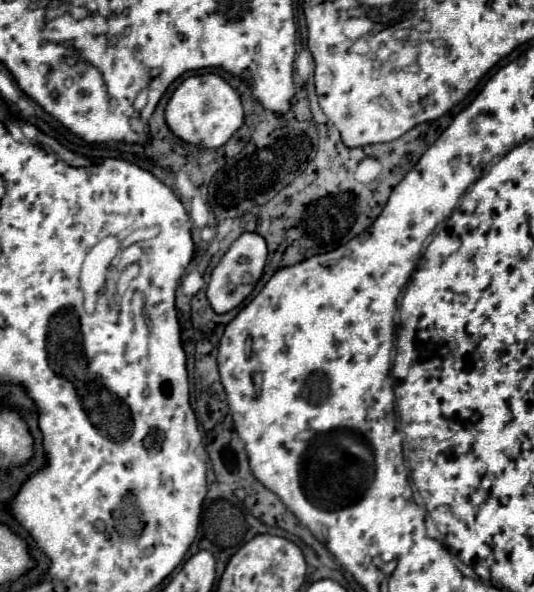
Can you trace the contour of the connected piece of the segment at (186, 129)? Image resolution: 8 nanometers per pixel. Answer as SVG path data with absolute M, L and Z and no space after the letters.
M206 73L186 77L178 85L166 105L164 119L170 131L182 141L206 149L218 149L240 129L240 125L244 123L244 111L238 93L220 75Z

